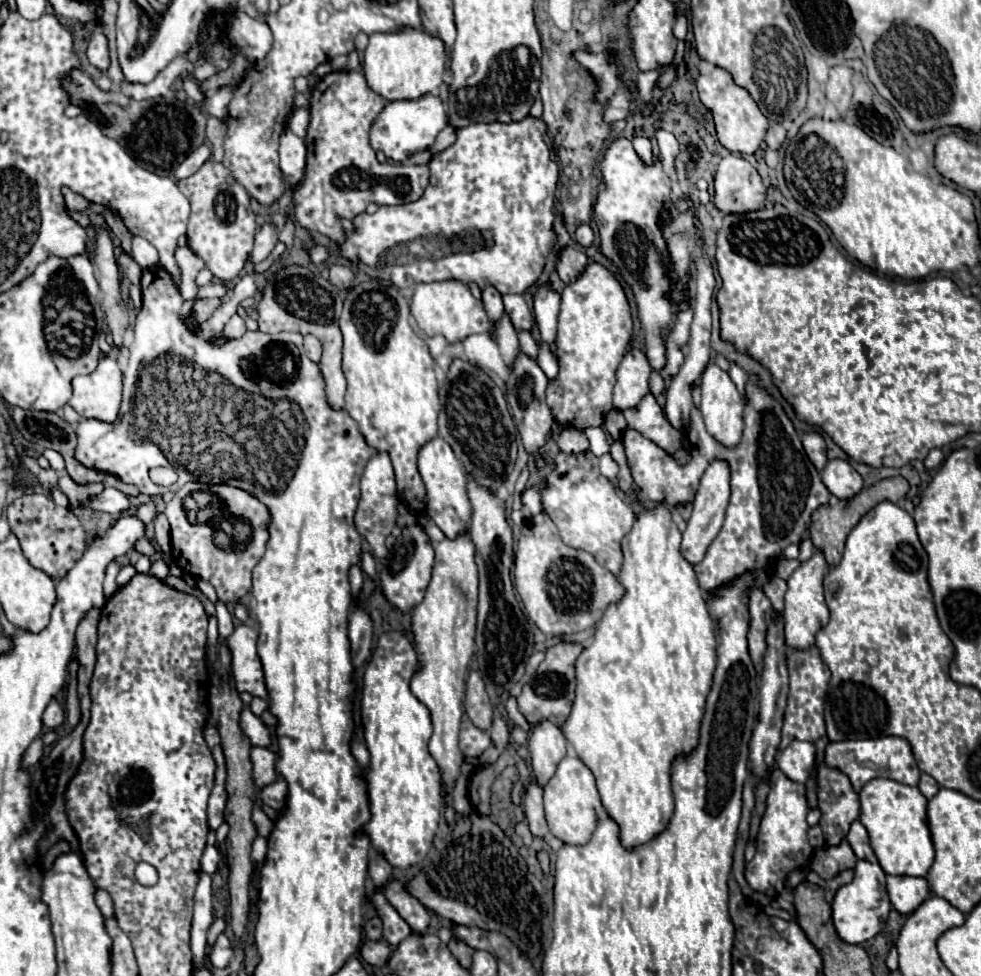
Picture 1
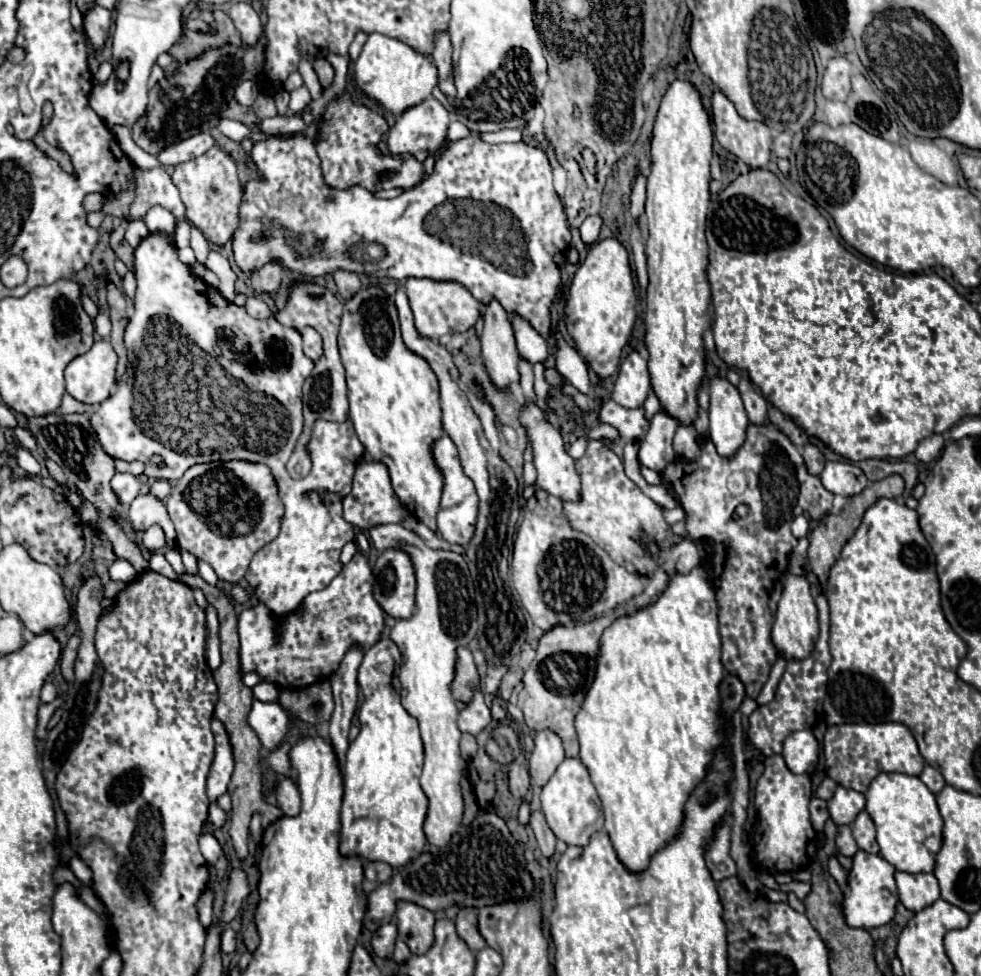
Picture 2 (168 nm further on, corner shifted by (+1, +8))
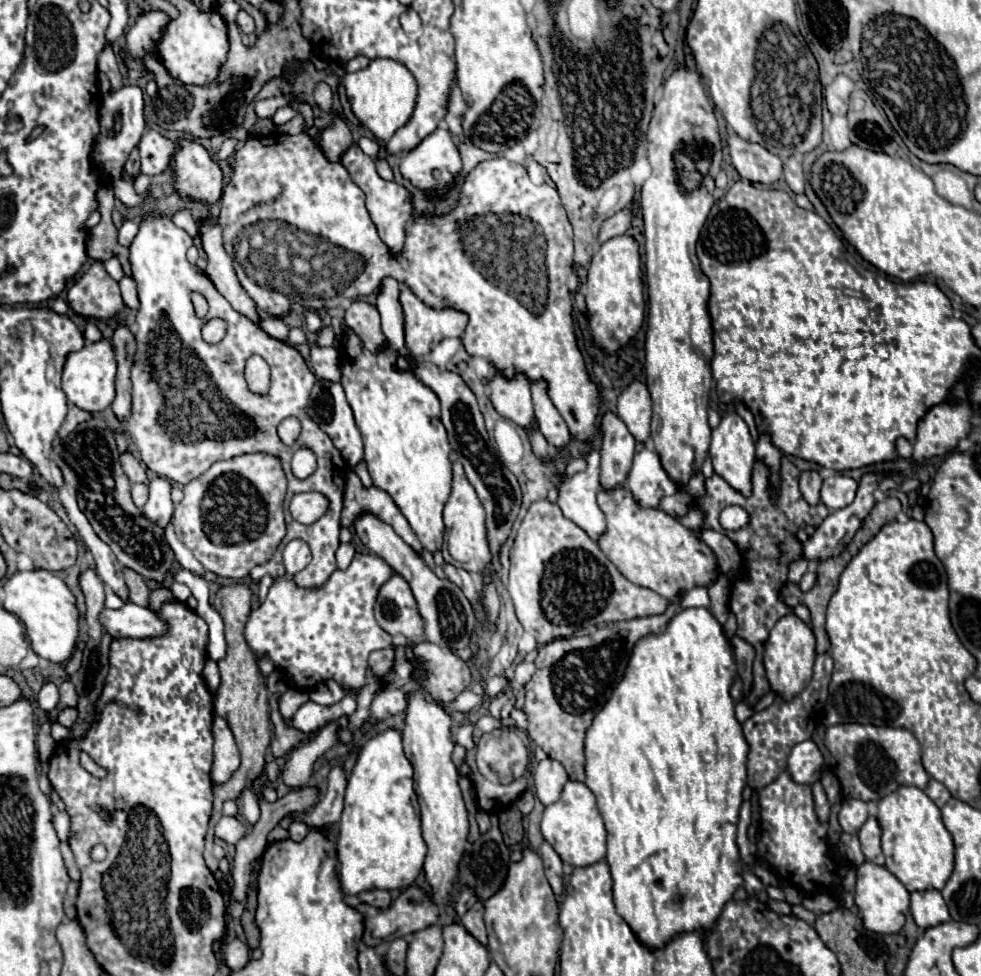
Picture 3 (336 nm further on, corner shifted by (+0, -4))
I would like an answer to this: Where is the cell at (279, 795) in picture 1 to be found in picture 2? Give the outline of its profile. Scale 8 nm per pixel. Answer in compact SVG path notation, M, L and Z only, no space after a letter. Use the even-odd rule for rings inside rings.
M282 778L274 790L276 790L278 806L284 812L284 816L298 816L300 814L300 792L296 784L290 778Z

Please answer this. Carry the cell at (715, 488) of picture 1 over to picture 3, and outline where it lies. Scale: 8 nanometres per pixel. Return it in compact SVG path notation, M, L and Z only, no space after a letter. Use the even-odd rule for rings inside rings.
M677 600L669 602L669 608L659 616L645 616L615 622L597 630L591 636L561 638L539 648L535 660L535 674L525 684L525 714L529 720L527 734L531 740L545 750L547 756L561 762L571 780L585 780L585 756L583 740L585 730L591 726L593 716L607 702L613 686L621 680L633 644L647 636L665 630L667 622L681 610Z

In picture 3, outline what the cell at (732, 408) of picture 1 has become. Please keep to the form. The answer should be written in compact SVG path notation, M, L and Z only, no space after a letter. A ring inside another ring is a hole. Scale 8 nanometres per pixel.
M727 412L719 426L713 430L711 434L711 448L709 448L711 460L713 460L713 468L715 472L735 490L739 490L741 494L749 496L751 494L751 470L753 470L753 462L755 462L755 446L753 446L753 438L749 434L747 424L743 422L743 418L737 412Z

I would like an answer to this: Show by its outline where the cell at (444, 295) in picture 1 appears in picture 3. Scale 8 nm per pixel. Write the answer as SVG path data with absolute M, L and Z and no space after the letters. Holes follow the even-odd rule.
M407 286L401 290L401 306L405 312L405 342L415 358L423 358L445 338L461 338L467 328L467 314L455 308L431 308L423 304Z

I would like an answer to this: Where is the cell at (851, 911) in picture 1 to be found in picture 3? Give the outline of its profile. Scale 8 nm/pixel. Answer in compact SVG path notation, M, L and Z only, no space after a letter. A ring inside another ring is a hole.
M863 862L857 868L855 906L859 910L865 928L877 934L895 934L905 924L905 916L909 912L909 892L887 868L877 866L875 862Z

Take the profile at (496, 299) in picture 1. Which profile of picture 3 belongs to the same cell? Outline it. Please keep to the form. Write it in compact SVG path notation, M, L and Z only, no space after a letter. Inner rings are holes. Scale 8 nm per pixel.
M497 372L489 380L489 388L491 388L491 402L503 418L509 418L523 428L531 426L533 404L531 404L529 380L523 374L505 378L501 372Z

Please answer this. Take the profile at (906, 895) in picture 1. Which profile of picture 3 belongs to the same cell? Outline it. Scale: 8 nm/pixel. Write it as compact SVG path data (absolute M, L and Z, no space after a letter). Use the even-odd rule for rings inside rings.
M939 890L911 892L911 914L919 928L931 928L949 920L947 904Z

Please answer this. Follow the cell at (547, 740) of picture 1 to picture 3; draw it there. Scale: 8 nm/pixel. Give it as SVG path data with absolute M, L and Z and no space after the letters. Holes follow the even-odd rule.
M545 758L535 766L533 780L535 780L537 798L547 806L547 804L553 804L559 800L561 788L569 780L569 776L561 762L557 762L553 758Z

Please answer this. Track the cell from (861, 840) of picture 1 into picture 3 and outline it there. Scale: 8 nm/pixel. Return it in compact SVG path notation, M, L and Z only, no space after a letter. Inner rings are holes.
M869 816L869 820L861 826L859 842L861 842L861 850L869 862L875 862L879 866L885 864L885 858L881 852L881 828L879 828L879 822L875 816Z

